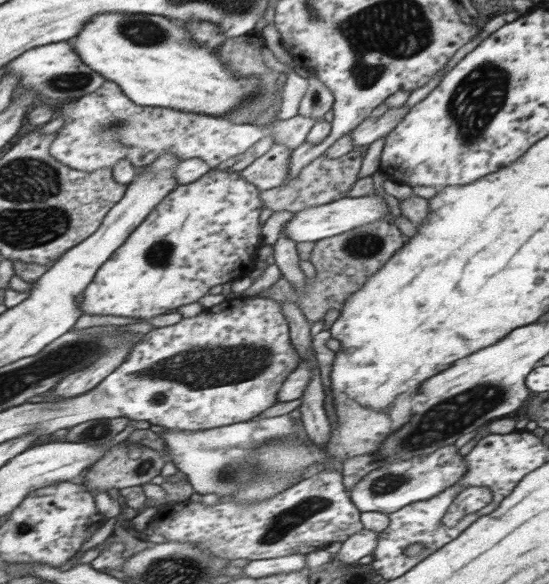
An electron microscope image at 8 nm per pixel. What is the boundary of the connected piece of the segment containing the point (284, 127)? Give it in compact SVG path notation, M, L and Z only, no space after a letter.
M106 80L95 92L64 104L60 116L64 116L65 121L51 144L51 155L68 167L86 172L112 169L124 159L130 160L136 168L146 167L168 152L174 152L180 161L202 158L212 169L228 158L243 155L250 146L268 135L272 135L273 144L294 150L305 142L312 126L324 120L323 116L296 115L288 120L277 119L269 126L232 123L223 117L198 112L136 104L119 84Z

